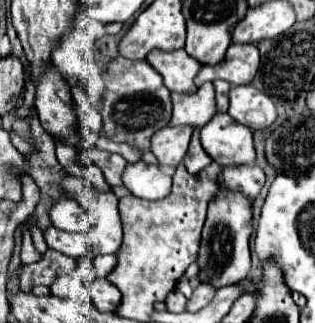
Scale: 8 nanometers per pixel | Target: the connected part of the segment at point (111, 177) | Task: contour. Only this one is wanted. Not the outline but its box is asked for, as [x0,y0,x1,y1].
[89,149,127,187]

